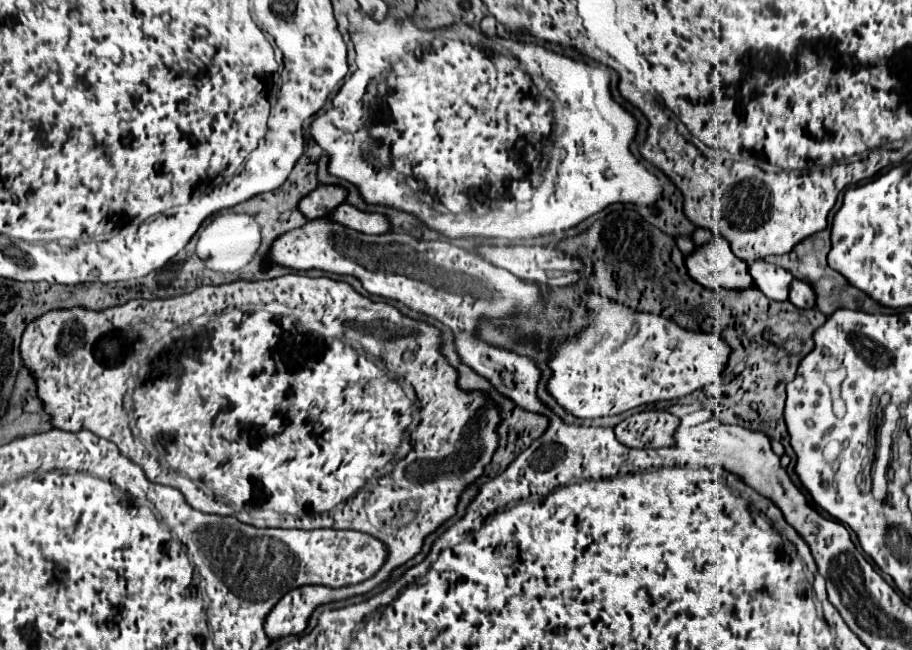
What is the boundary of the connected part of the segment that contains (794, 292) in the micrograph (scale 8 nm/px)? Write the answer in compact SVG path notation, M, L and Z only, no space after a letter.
M794 279L790 285L790 297L788 297L796 307L806 309L806 307L814 307L814 289L810 283L802 281L802 279Z

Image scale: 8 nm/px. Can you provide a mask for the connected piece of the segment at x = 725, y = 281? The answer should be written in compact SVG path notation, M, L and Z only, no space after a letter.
M714 235L706 245L698 245L690 255L686 255L686 267L694 281L710 289L720 287L752 287L752 277L748 275L748 263L738 259L730 243Z

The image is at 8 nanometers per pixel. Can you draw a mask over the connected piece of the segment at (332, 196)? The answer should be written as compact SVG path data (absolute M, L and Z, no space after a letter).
M320 185L300 201L300 211L304 211L306 219L330 215L338 205L346 201L346 197L348 191L340 185Z

